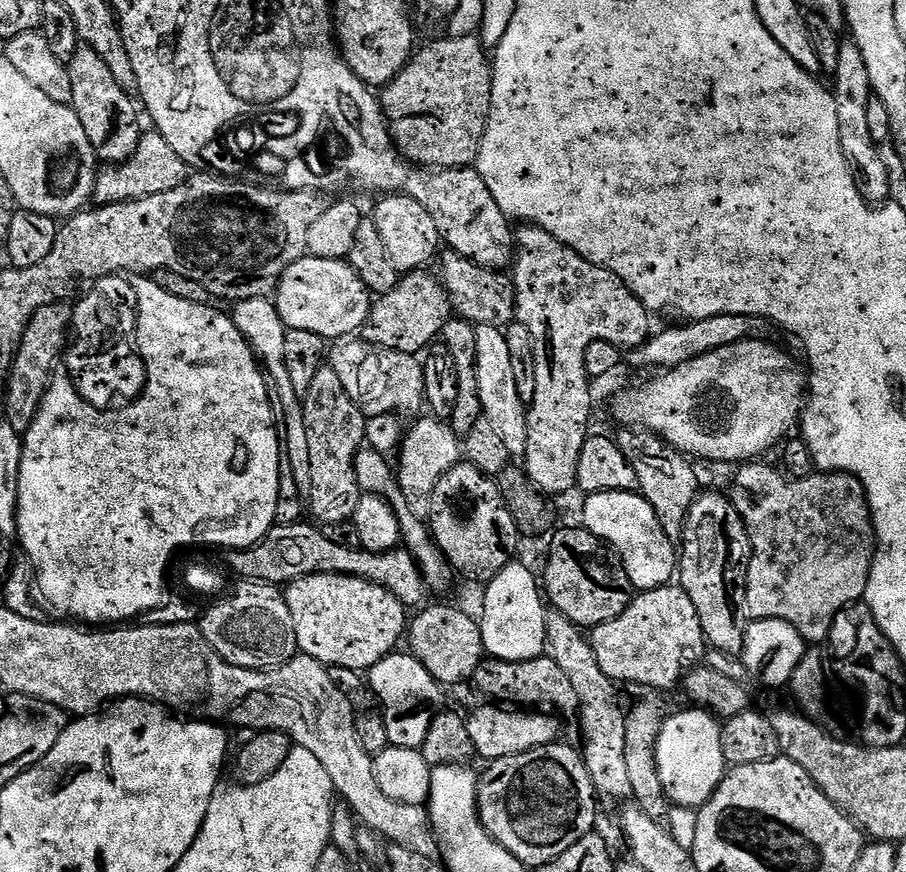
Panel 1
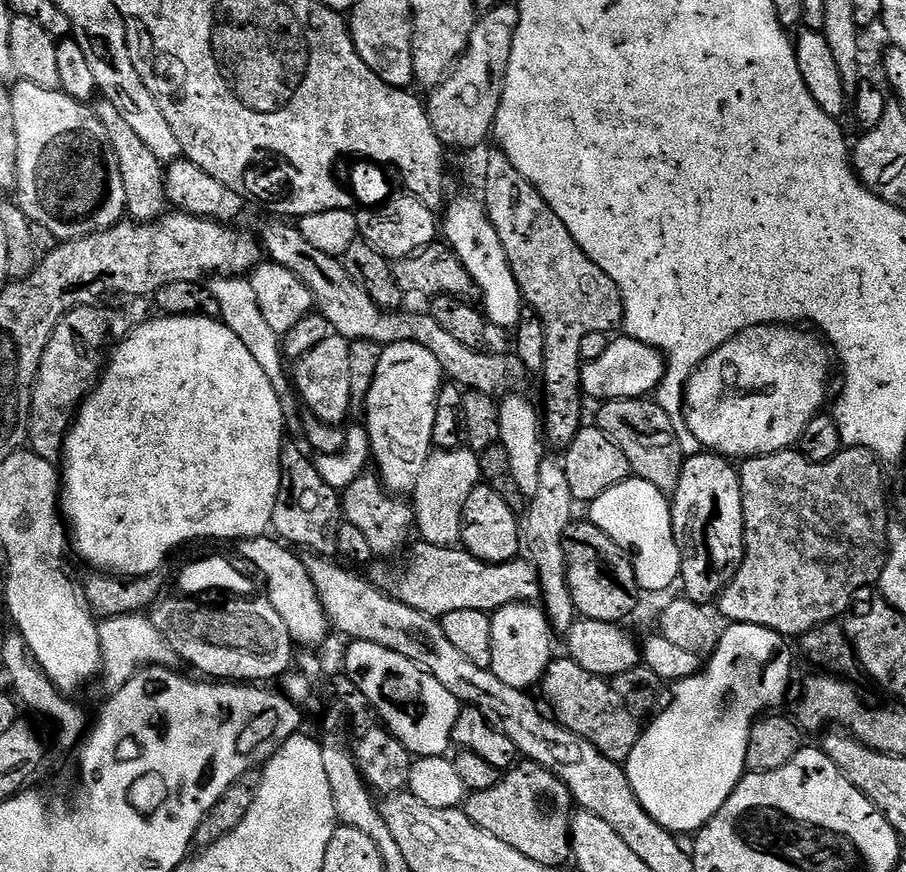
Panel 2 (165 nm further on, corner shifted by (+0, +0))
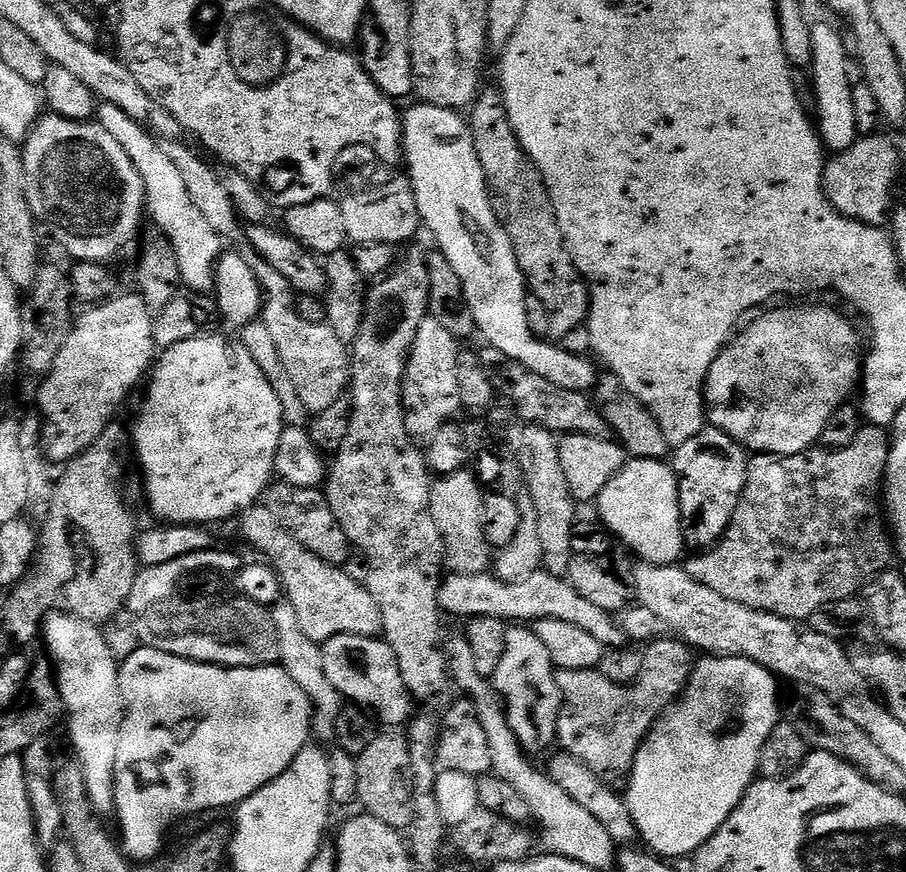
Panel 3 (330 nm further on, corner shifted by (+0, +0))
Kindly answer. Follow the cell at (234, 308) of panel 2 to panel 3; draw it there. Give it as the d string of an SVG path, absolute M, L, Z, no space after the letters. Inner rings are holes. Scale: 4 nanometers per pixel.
M113 104L99 105L98 123L106 130L106 134L117 140L122 150L126 150L130 162L134 162L142 178L147 215L150 220L152 216L153 222L161 228L157 229L164 239L172 243L172 249L178 258L178 270L183 287L194 292L211 293L216 283L216 261L222 255L222 237L216 233L214 226L210 226L210 222L206 222L202 210L194 206L180 171L164 153L164 144L141 121L130 118L130 114Z

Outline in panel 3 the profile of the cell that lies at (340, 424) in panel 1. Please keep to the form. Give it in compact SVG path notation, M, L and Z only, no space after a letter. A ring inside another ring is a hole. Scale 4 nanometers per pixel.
M180 142L165 143L164 153L180 171L186 191L190 193L190 199L194 201L194 206L198 206L198 210L202 210L206 222L210 222L210 226L214 226L216 233L227 243L228 240L232 243L229 245L239 246L240 257L244 259L246 266L254 270L264 294L263 331L270 338L274 338L274 342L278 345L276 351L278 358L282 358L284 371L288 372L290 379L294 381L294 386L303 404L306 405L306 410L309 414L330 410L330 406L334 406L334 402L341 400L350 388L352 358L349 345L342 338L338 338L338 334L334 334L334 330L328 323L320 324L302 318L297 304L298 296L293 292L290 282L286 282L286 278L282 278L282 274L278 274L278 270L274 270L274 266L270 266L266 258L259 256L252 249L251 244L245 242L245 229L243 227L240 229L242 217L236 210L236 203L232 201L228 185L222 176L220 180L219 174L207 164L209 161L199 151L191 152L186 145L176 143ZM240 243L242 246L236 245Z

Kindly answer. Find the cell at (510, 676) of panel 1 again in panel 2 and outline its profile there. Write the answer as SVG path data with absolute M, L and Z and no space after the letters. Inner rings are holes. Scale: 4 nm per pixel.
M571 658L563 659L553 659L544 673L543 703L552 707L550 712L557 724L586 738L606 758L623 765L630 758L630 750L634 750L634 746L640 741L642 724L636 721L639 719L632 709L616 695L613 685L605 677L582 670L582 666L575 664Z

